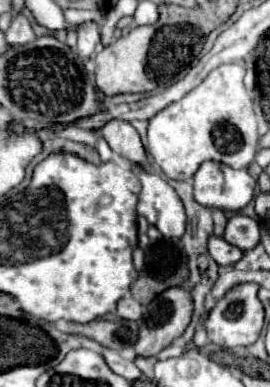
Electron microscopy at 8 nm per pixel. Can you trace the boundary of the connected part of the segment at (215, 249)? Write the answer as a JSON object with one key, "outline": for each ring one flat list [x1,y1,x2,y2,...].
{"outline":[[211,236,209,238,209,254,215,258,215,262,219,266,229,266,229,264,235,264,243,258,243,250,235,248,233,244,225,242,223,238,217,238,217,236]]}

